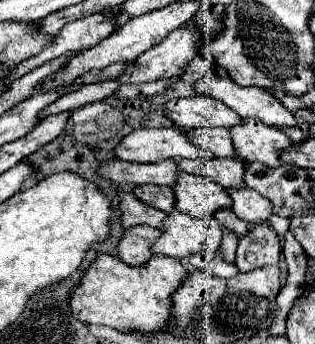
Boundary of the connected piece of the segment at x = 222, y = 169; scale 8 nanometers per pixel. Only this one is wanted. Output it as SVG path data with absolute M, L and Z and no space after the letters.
M174 158L176 166L182 172L192 174L204 174L218 182L224 188L242 188L244 186L244 162L238 158L196 158L196 160L184 160Z

